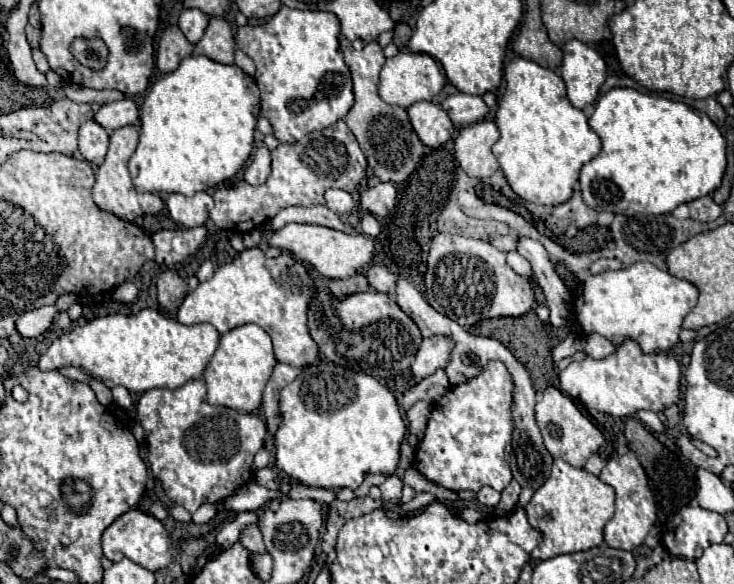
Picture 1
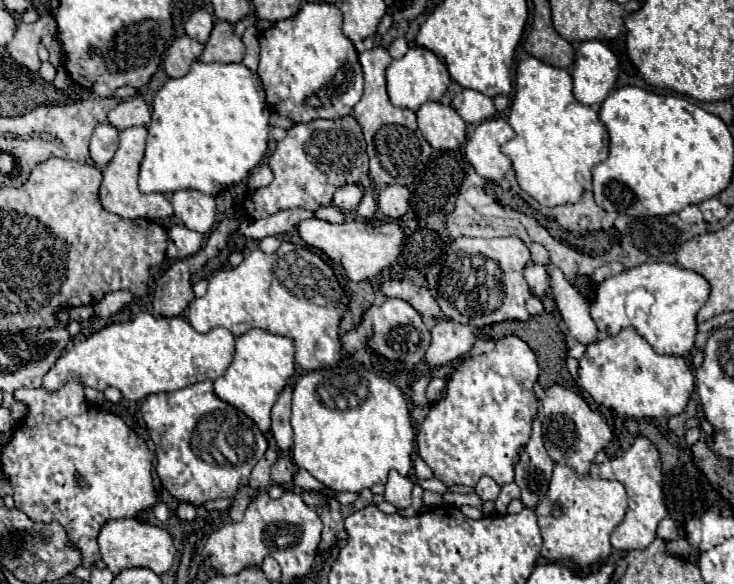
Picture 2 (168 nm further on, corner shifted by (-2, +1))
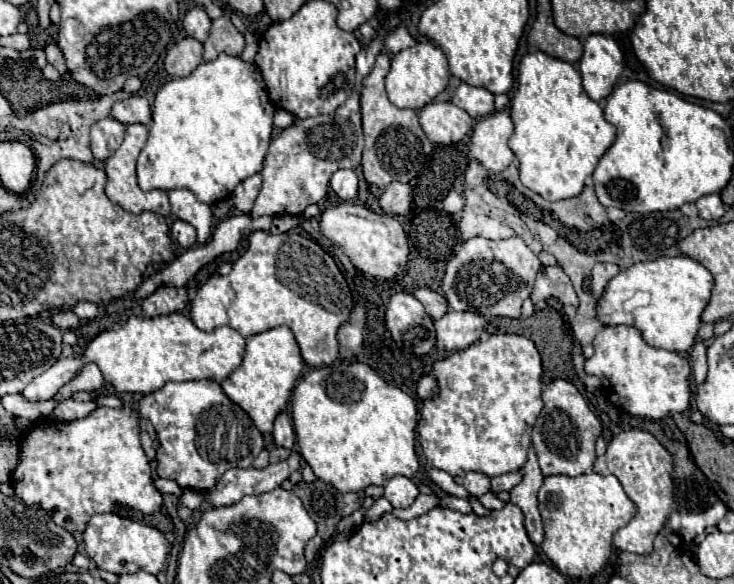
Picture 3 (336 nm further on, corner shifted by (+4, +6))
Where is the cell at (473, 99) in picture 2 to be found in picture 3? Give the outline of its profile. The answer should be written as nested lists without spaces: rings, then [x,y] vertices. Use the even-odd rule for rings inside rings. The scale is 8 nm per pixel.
[[[462,82],[452,96],[452,104],[466,110],[472,118],[480,120],[494,112],[494,94],[484,88],[476,88]]]

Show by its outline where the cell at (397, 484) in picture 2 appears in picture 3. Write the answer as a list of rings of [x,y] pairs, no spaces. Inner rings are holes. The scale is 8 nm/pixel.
[[[392,476],[384,486],[384,498],[394,508],[408,508],[418,494],[418,486],[406,476]]]

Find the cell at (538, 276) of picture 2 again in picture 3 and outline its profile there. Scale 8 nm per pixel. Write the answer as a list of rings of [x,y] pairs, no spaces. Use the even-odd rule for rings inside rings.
[[[544,266],[534,282],[534,290],[532,290],[532,302],[540,302],[546,298],[558,298],[562,304],[572,304],[578,306],[578,296],[572,288],[570,278],[562,272],[562,268],[558,266]]]

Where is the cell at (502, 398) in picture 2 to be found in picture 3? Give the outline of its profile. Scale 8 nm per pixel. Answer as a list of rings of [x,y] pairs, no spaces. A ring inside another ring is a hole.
[[[496,334],[488,340],[478,340],[466,350],[434,362],[434,376],[438,380],[440,394],[434,400],[426,400],[420,410],[418,440],[426,464],[440,468],[452,476],[464,476],[466,472],[482,472],[486,476],[502,476],[520,470],[526,462],[530,446],[532,426],[542,410],[542,364],[534,342],[526,336]]]

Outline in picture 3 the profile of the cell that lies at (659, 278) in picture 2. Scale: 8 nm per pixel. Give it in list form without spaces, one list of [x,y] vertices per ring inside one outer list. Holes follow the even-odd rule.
[[[662,256],[662,258],[650,260],[650,262],[634,264],[630,268],[626,268],[624,272],[618,272],[606,286],[604,296],[610,294],[610,300],[612,300],[606,308],[606,312],[612,312],[612,318],[610,318],[610,324],[604,324],[604,326],[612,326],[612,322],[620,322],[624,326],[634,326],[636,330],[642,332],[644,342],[654,348],[664,348],[664,350],[672,350],[672,352],[688,352],[694,344],[694,338],[696,338],[696,332],[700,326],[700,314],[710,300],[712,284],[714,284],[712,274],[702,264],[698,264],[696,260],[692,260],[688,256],[676,256],[676,258]]]

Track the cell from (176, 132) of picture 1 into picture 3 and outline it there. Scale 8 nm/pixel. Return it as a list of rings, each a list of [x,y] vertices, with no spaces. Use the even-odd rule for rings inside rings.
[[[220,54],[212,62],[202,62],[190,76],[166,82],[154,98],[152,126],[136,166],[138,186],[142,190],[188,188],[206,204],[226,198],[244,178],[262,170],[272,138],[272,110],[274,106],[258,66],[228,54]]]

